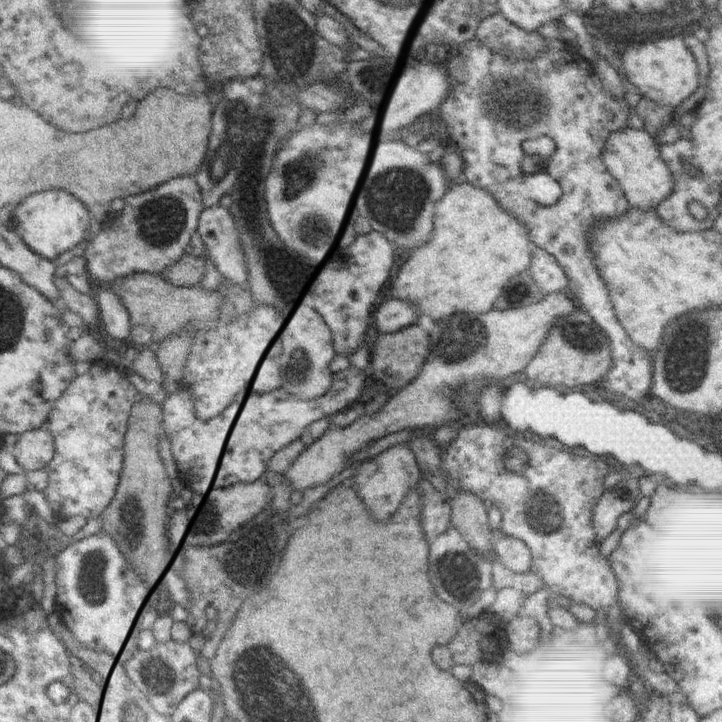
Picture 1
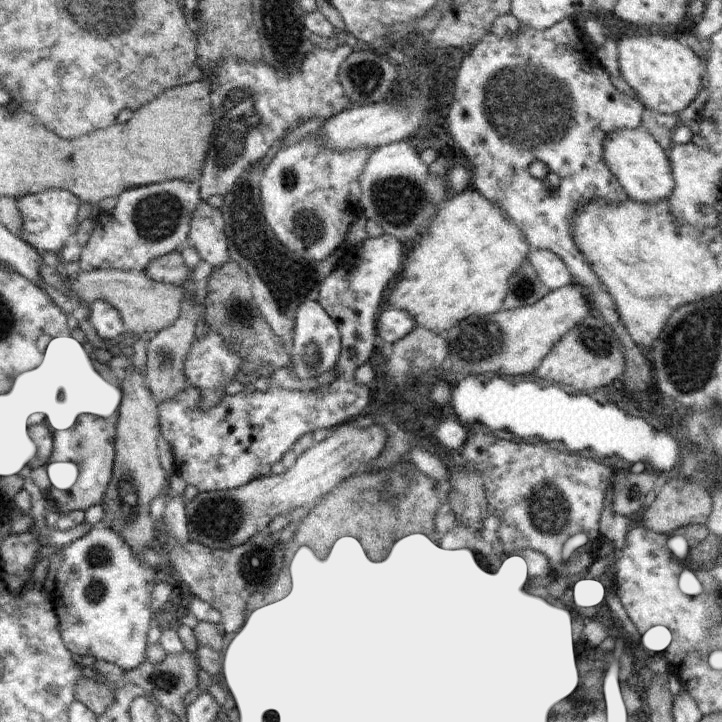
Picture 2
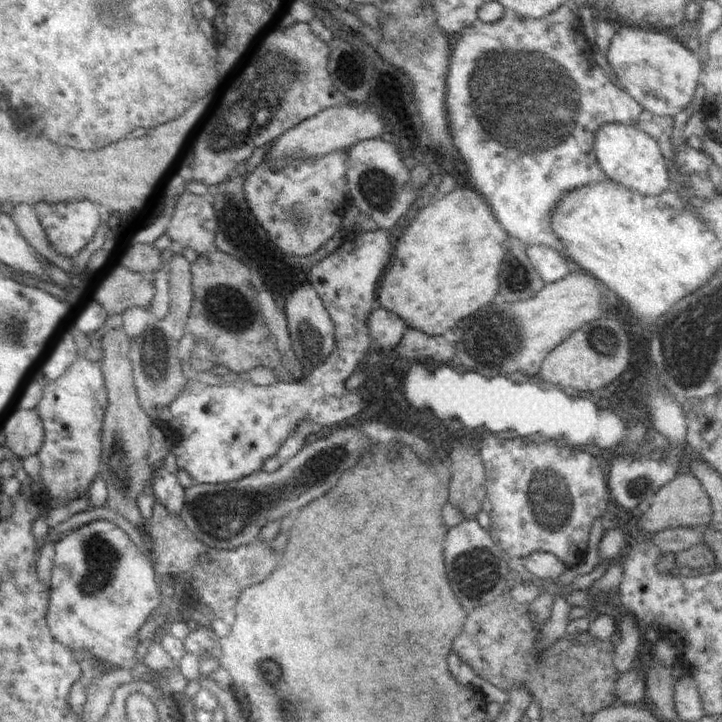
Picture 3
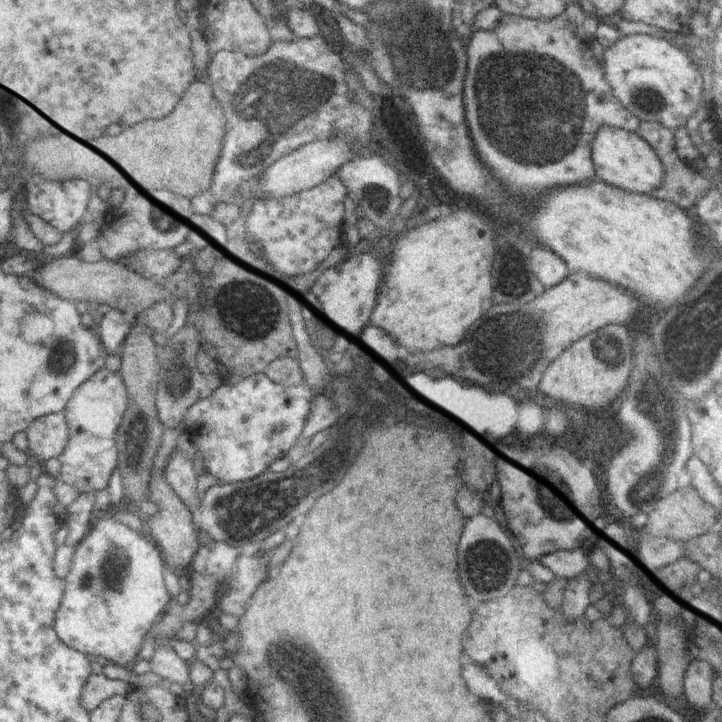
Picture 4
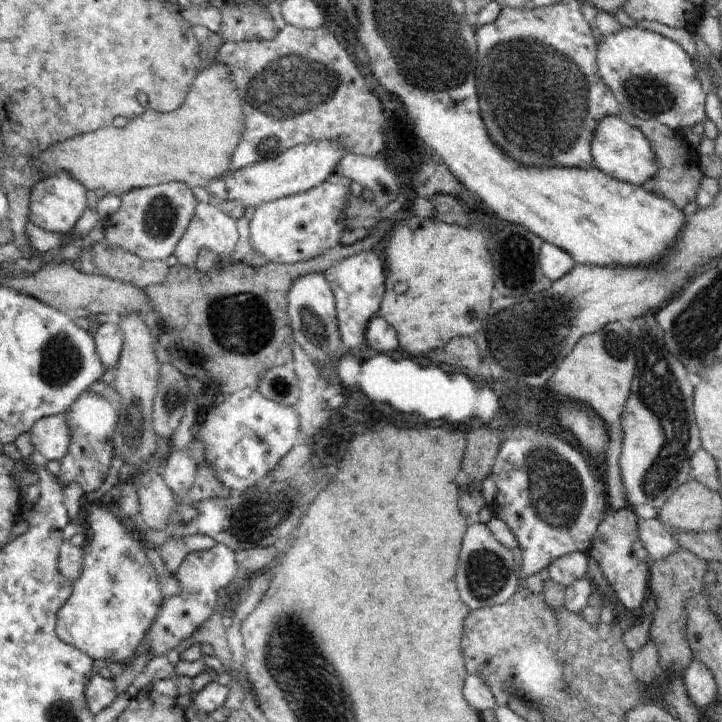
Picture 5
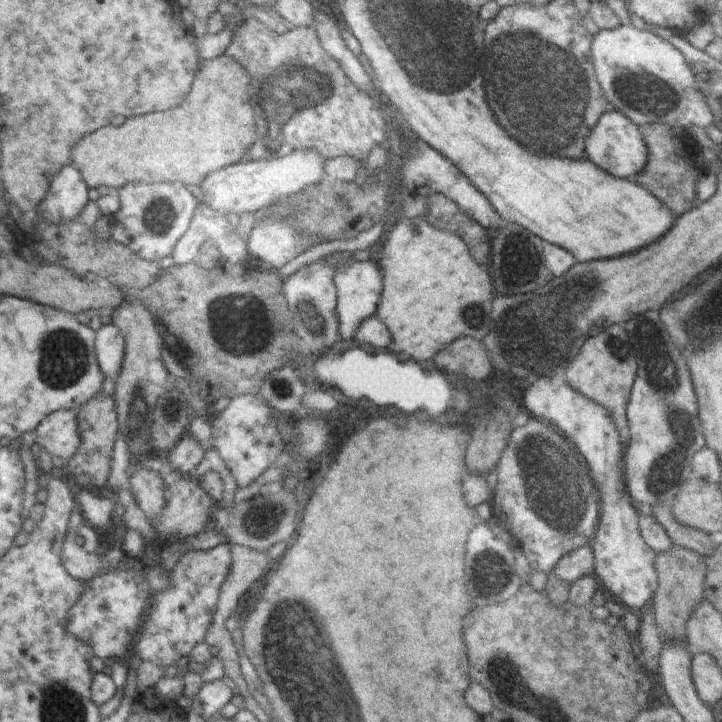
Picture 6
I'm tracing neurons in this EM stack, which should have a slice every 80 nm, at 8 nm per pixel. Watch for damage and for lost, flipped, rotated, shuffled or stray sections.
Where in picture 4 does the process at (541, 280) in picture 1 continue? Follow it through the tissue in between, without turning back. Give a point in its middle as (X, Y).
(551, 270)

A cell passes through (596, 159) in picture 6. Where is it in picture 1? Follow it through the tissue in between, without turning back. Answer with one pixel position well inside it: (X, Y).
(633, 156)

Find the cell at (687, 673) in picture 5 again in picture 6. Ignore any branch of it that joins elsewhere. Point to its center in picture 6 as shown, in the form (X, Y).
(707, 673)

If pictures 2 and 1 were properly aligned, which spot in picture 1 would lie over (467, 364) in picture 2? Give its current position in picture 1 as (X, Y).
(463, 362)

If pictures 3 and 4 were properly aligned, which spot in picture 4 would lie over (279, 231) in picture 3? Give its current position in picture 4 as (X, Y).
(282, 248)

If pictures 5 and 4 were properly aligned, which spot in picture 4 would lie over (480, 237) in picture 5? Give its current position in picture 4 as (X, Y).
(475, 244)

